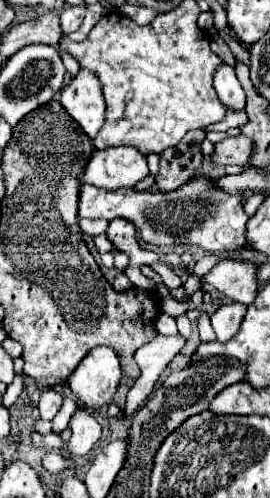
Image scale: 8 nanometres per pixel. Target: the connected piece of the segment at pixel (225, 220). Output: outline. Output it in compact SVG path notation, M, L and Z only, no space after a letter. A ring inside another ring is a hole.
M198 177L176 189L174 193L150 193L136 189L106 191L92 185L80 189L78 215L80 219L102 217L112 221L114 217L126 217L134 221L142 239L152 245L198 245L210 253L236 251L246 241L246 213L240 205L240 197L226 197L226 193L214 193L210 189L210 177Z

